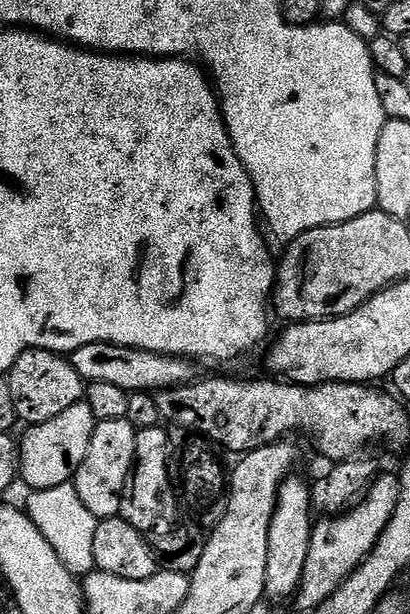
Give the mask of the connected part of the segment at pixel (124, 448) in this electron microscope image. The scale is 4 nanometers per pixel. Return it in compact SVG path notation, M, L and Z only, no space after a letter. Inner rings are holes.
M128 418L96 421L93 440L89 440L85 460L81 460L81 468L77 468L73 485L77 488L77 496L81 496L81 504L85 504L85 508L89 508L97 520L119 517L123 489L131 479L136 448L137 430Z

